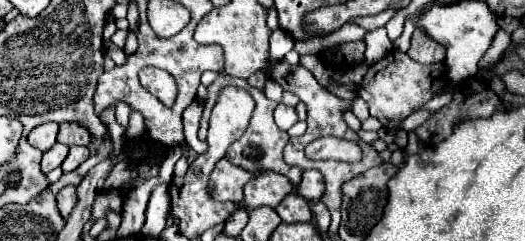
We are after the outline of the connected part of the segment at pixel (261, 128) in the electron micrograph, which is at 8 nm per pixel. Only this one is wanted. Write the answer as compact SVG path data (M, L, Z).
M219 74L219 78L209 86L209 98L207 98L207 102L205 102L205 112L203 112L201 126L199 126L199 140L205 140L213 102L217 102L219 92L221 92L223 88L227 88L227 86L243 88L243 90L247 90L247 92L253 96L253 100L255 100L255 110L253 110L251 122L249 122L243 138L239 138L239 140L235 140L235 142L231 144L231 162L233 162L235 166L241 166L241 168L245 168L245 170L249 170L249 172L255 172L255 174L261 174L261 172L267 172L267 170L269 170L269 172L283 174L283 176L289 178L289 182L291 182L293 186L297 186L297 184L301 182L303 170L301 170L301 168L295 168L295 166L289 166L289 164L283 162L283 148L285 148L285 144L287 144L287 140L289 140L289 134L287 134L287 132L281 132L281 130L277 128L277 124L273 122L273 110L275 110L277 102L267 100L265 94L263 94L263 90L249 86L247 80L243 80L243 78L233 78L233 76L227 76L227 74Z

